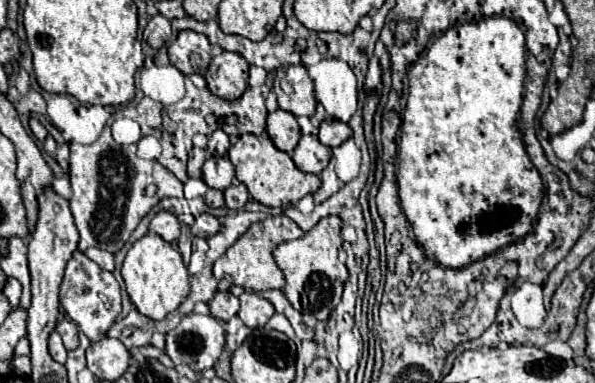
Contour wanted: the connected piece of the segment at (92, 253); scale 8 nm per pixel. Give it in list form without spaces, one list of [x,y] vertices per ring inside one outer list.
[[[89,247],[89,249],[85,251],[85,255],[87,255],[91,261],[95,261],[101,269],[113,271],[113,255],[111,255],[109,251],[103,251],[103,249],[97,249],[97,247]]]

